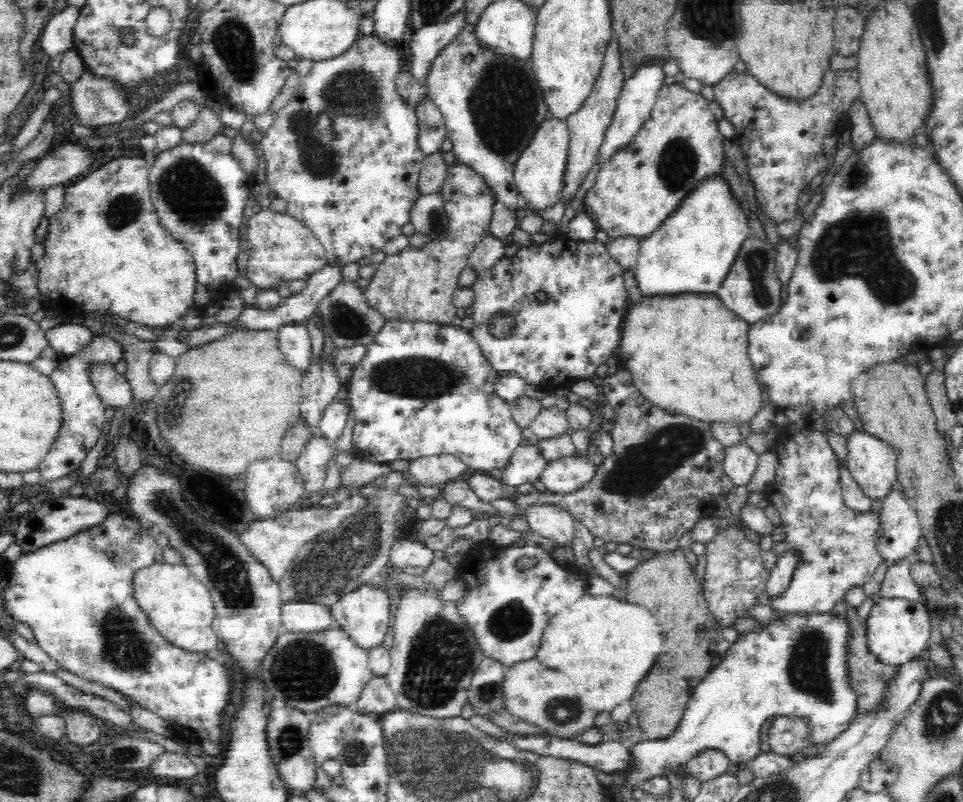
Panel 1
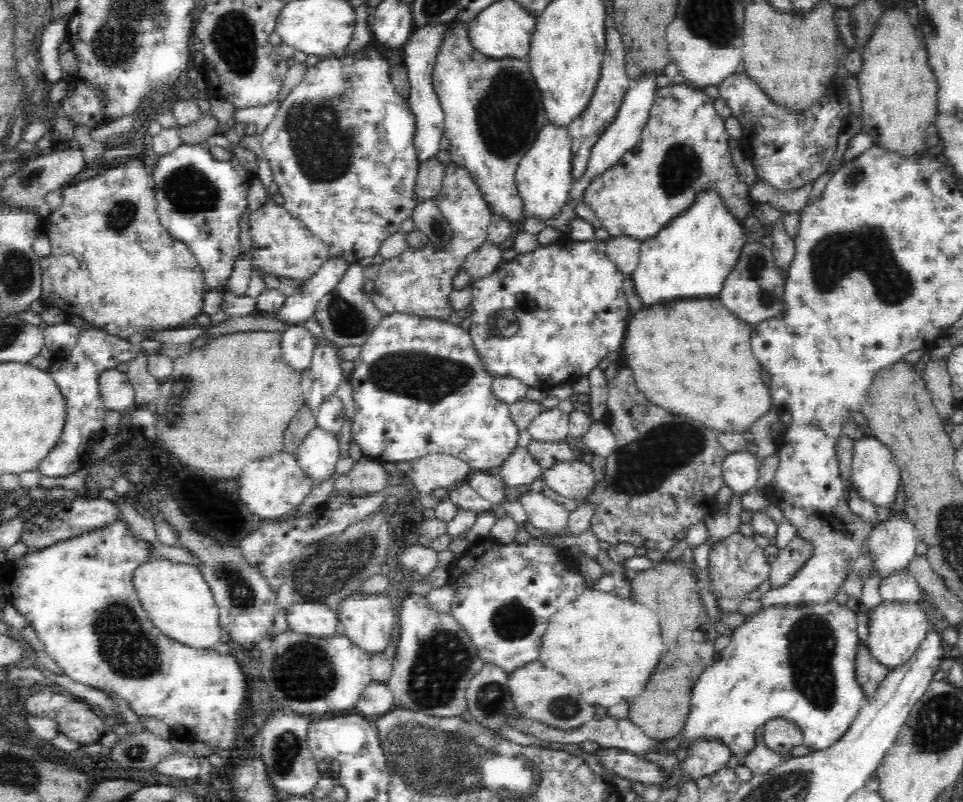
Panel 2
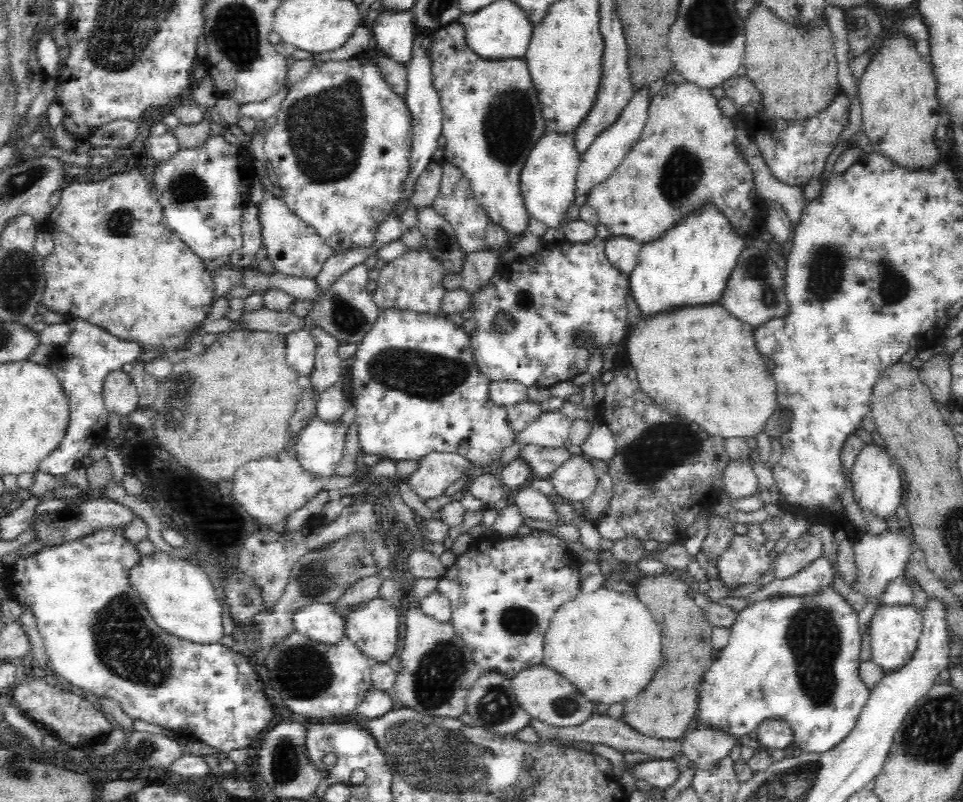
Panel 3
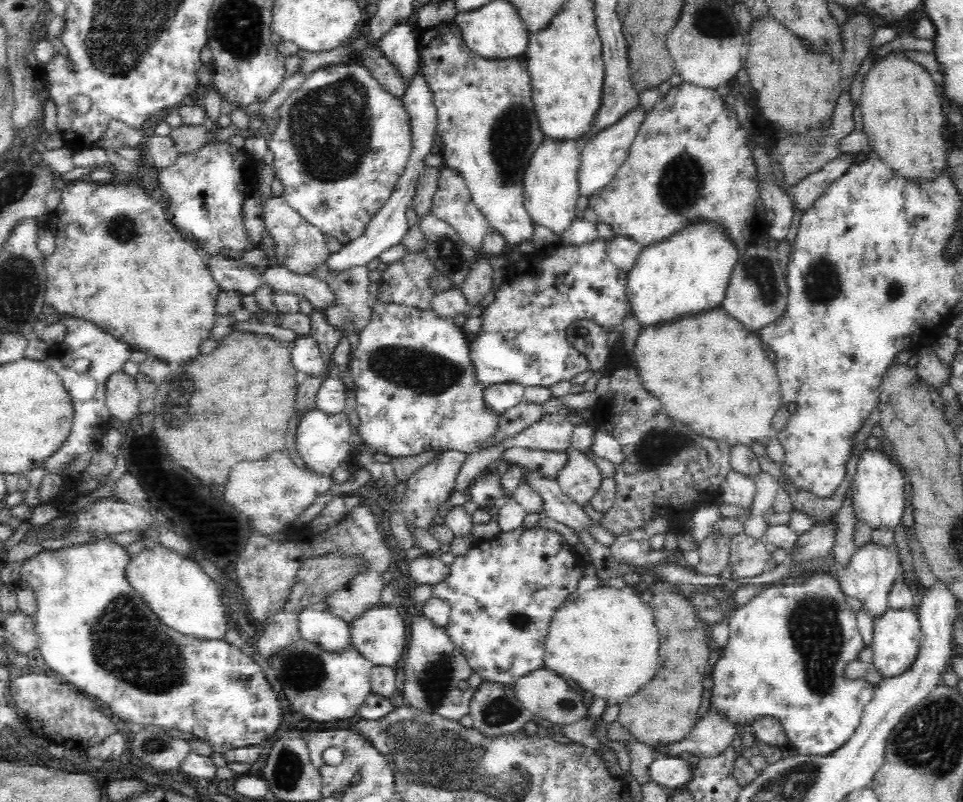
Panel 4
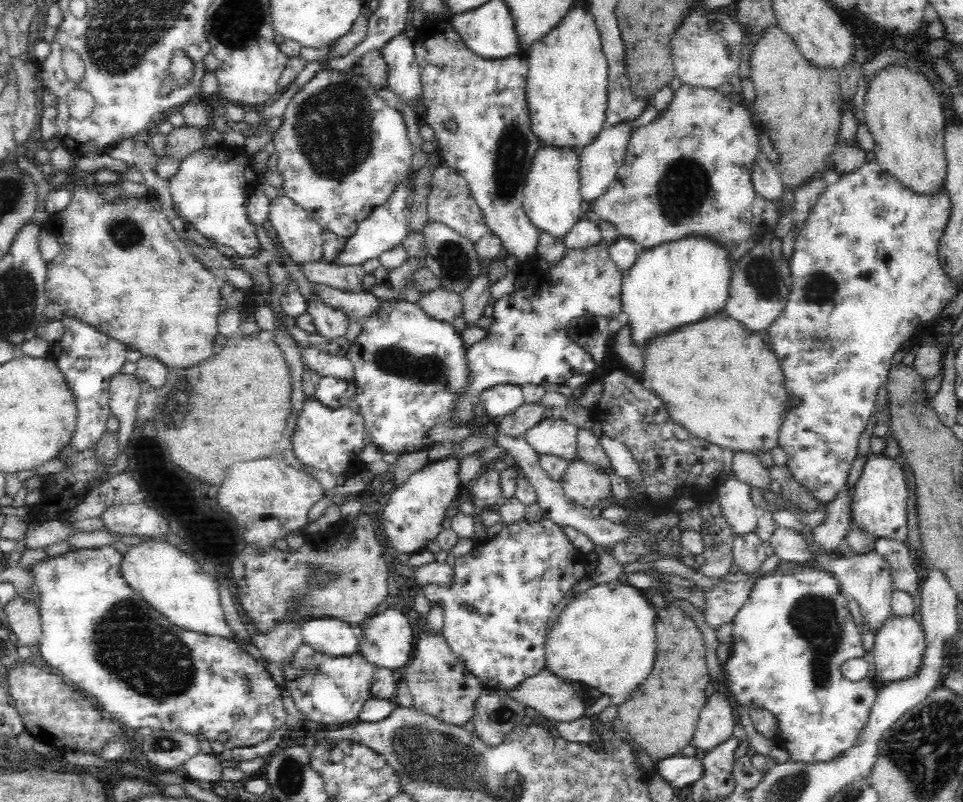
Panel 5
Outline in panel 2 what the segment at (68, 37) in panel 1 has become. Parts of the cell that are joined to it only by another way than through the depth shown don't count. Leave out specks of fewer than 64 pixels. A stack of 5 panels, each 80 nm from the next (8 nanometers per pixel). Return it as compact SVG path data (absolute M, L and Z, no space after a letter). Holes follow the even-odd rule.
M68 16L58 18L44 27L40 36L39 68L47 80L54 82L63 79L62 65L60 65L60 45L67 41Z

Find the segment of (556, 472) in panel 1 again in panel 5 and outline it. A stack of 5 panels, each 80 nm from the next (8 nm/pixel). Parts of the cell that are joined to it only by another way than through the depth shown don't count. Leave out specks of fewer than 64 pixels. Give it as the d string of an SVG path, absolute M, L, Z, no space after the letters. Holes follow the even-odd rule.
M581 459L569 464L565 476L559 483L575 505L588 509L606 502L613 496L610 478Z

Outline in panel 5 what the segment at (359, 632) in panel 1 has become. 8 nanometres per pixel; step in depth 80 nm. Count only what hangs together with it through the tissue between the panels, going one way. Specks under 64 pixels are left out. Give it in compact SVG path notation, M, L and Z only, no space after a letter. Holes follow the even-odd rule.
M390 606L385 611L366 618L360 624L364 636L359 637L359 653L376 668L394 670L412 662L414 646L414 630L410 620L400 612L398 606Z

